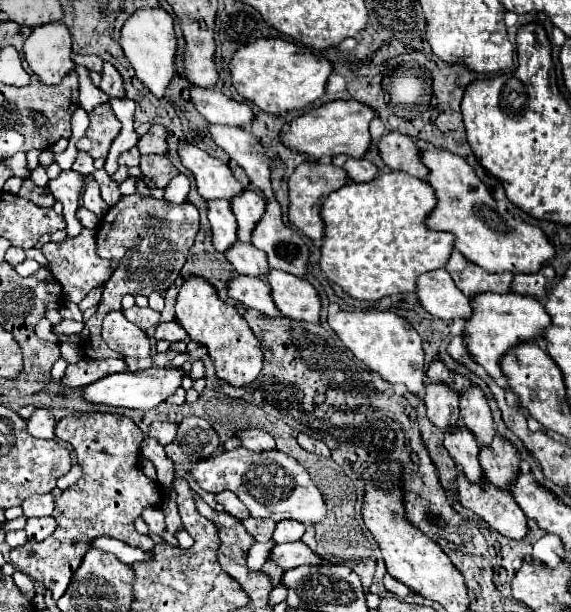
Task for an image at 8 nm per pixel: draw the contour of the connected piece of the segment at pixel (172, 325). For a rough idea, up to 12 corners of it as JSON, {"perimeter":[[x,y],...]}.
{"perimeter":[[178,320],[162,322],[156,340],[186,340],[188,334]]}

